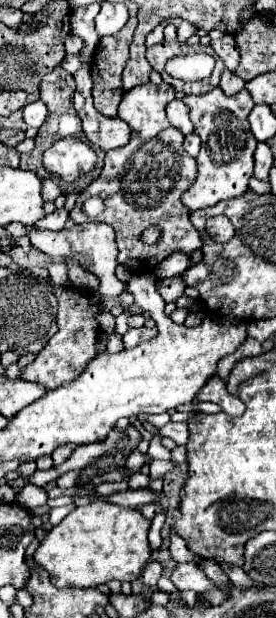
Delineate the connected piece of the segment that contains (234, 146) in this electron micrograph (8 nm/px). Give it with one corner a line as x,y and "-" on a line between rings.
214,88
204,94
184,96
186,106
190,108
190,118
194,122
194,132
202,138
202,148
196,158
198,176
194,184
182,194
182,204
194,212
200,208
214,206
220,200
240,196
248,190
248,180
254,170
254,150
258,140
250,134
248,114
254,106
250,92
242,90
234,96
226,96
222,88

